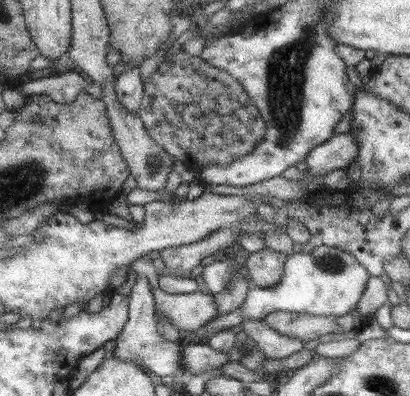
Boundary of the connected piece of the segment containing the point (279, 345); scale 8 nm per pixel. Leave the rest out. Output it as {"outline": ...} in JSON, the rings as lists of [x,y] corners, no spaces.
{"outline":[[[244,319],[241,323],[241,335],[248,336],[252,344],[257,344],[265,358],[281,359],[303,348],[305,341],[279,335],[268,328],[262,320]]]}

